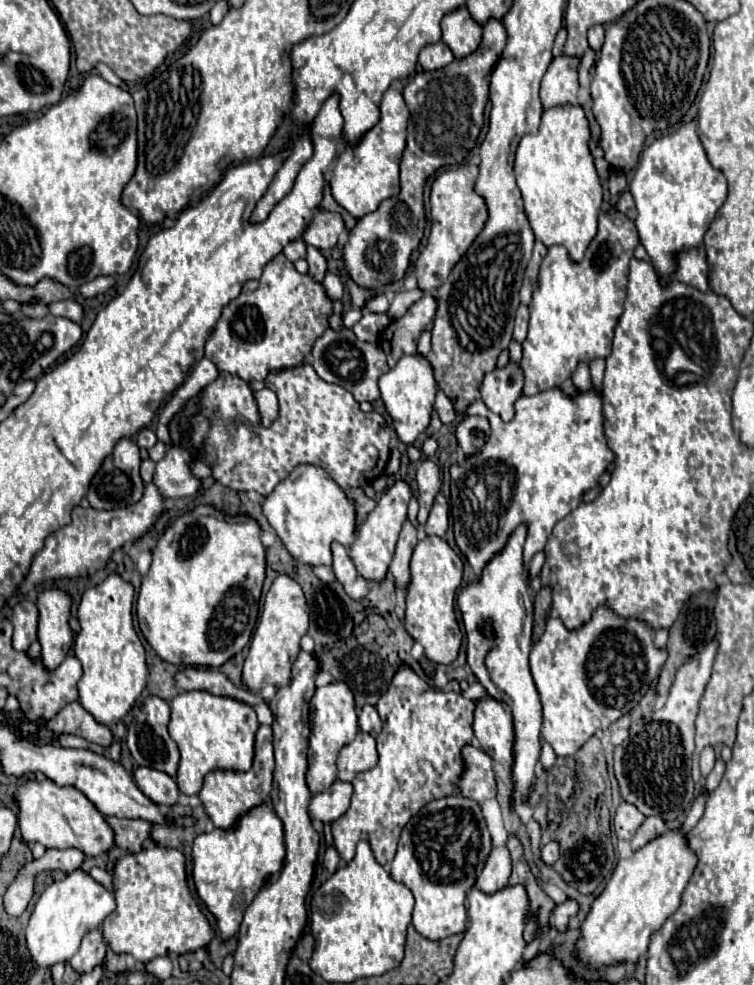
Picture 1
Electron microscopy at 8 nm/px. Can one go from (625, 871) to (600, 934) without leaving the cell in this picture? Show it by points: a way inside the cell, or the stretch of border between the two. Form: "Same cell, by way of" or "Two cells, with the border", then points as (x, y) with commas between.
Same cell, by way of (630, 880), (607, 938)

